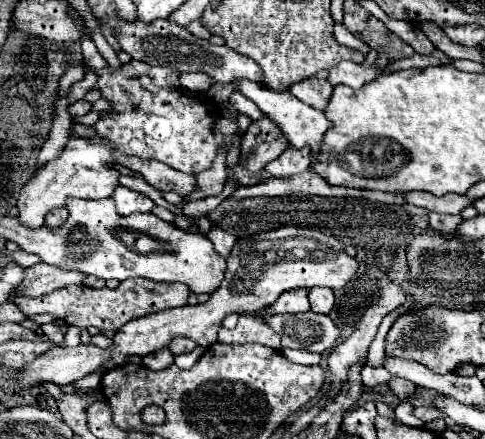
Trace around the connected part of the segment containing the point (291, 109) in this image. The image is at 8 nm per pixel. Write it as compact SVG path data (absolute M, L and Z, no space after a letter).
M247 79L235 81L235 91L241 93L241 95L245 95L247 99L251 99L271 121L275 121L275 125L281 129L281 133L285 135L285 139L287 139L295 149L311 147L311 155L319 155L319 153L321 153L323 135L325 135L325 131L331 127L331 121L325 117L323 111L317 111L317 109L305 105L303 101L299 101L297 97L293 97L289 91L277 93L277 91L271 91L271 89L263 87L261 83L247 81Z

